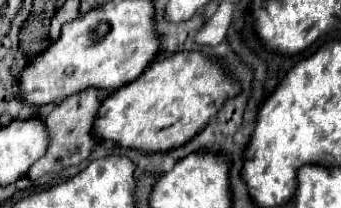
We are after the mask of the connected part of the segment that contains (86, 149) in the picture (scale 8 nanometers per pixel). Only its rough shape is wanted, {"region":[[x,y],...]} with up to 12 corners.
{"region":[[99,88],[65,98],[45,118],[47,156],[29,168],[37,180],[89,158]]}

